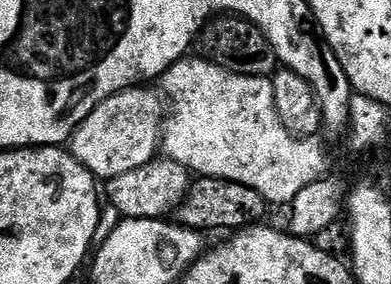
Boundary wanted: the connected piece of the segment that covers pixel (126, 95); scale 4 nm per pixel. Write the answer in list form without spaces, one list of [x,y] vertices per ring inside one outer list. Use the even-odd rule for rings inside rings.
[[[134,87],[132,89],[125,89],[121,93],[111,95],[103,103],[99,103],[99,107],[95,107],[95,111],[91,111],[91,115],[87,115],[87,119],[83,119],[83,123],[73,133],[71,138],[71,152],[75,160],[80,161],[83,167],[87,167],[89,172],[98,179],[108,179],[115,175],[123,175],[123,171],[135,171],[135,167],[143,167],[149,161],[154,160],[158,156],[161,149],[161,135],[163,132],[163,109],[161,113],[162,98],[152,93],[151,90],[145,89],[146,87]]]

